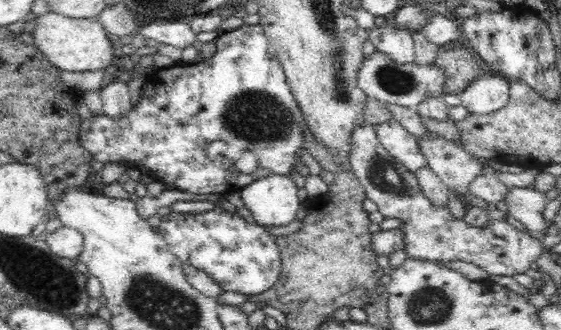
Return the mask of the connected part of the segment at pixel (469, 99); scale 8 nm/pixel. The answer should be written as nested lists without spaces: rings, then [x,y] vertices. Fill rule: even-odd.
[[[497,73],[478,76],[459,95],[460,104],[474,115],[496,113],[509,102],[510,83]]]

